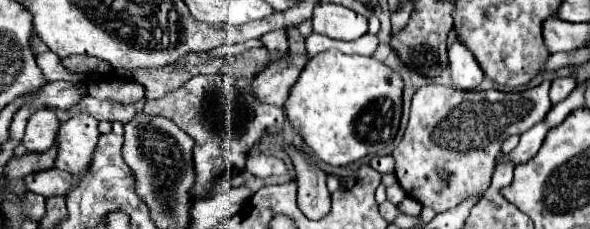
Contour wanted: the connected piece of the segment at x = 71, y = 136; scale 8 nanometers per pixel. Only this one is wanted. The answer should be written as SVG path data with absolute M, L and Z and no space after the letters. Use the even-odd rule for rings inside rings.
M85 113L61 123L61 131L57 133L59 155L55 167L71 175L85 175L91 165L99 135L97 119Z

